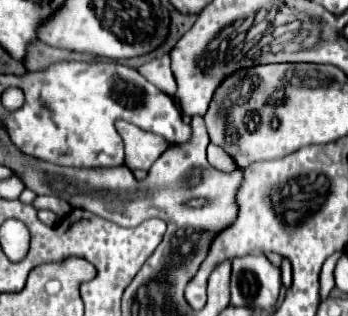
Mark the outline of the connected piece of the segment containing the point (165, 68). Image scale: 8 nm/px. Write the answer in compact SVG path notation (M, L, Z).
M163 55L161 59L155 59L155 61L139 67L139 71L147 81L157 85L159 90L171 97L174 96L177 85L171 67L169 67L169 55Z

